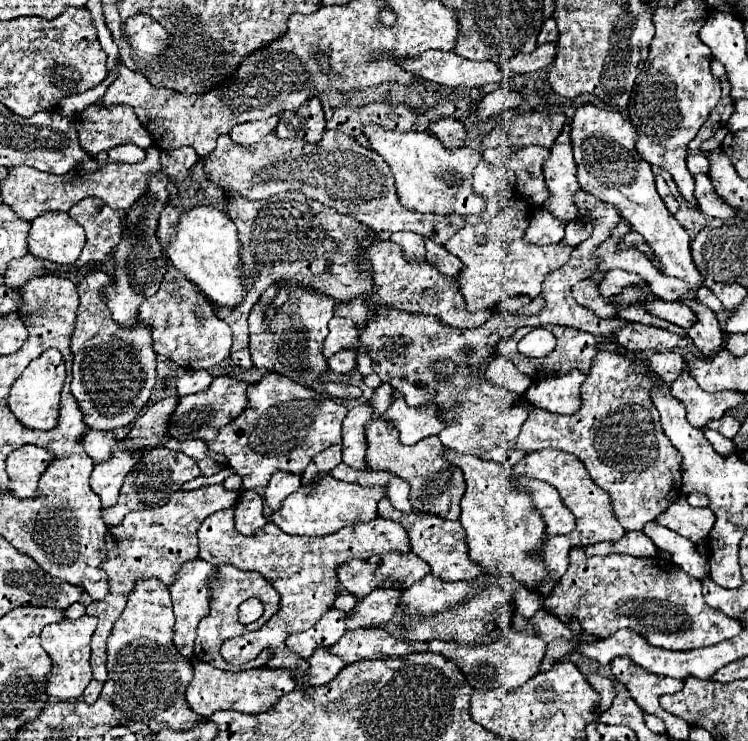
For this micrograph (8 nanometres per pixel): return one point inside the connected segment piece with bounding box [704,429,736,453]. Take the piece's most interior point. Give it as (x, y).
(721, 443)

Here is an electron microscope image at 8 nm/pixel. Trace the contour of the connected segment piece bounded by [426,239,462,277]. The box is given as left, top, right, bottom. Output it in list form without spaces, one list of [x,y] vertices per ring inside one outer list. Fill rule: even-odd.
[[[426,239],[426,249],[428,249],[428,263],[430,265],[434,265],[440,273],[444,273],[448,277],[458,275],[458,271],[462,269],[462,263],[452,253],[448,253],[442,245],[434,243],[432,239]]]

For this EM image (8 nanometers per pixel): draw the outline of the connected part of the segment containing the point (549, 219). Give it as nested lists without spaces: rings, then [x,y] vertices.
[[[538,209],[530,219],[530,227],[526,229],[524,241],[536,243],[536,245],[560,243],[564,237],[564,227],[566,227],[566,221],[558,221],[546,209]]]

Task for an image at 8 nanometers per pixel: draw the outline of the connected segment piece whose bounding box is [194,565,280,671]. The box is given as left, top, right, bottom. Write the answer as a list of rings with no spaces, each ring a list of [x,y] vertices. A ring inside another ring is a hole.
[[[218,565],[218,577],[216,581],[212,583],[212,605],[210,605],[210,613],[200,621],[198,625],[198,637],[196,637],[196,659],[200,661],[206,661],[210,665],[214,665],[216,669],[226,669],[226,671],[240,671],[240,669],[254,669],[254,667],[260,667],[267,663],[268,659],[272,657],[272,651],[264,649],[256,659],[248,661],[248,663],[241,667],[230,665],[222,655],[220,655],[220,647],[226,639],[230,637],[238,637],[238,635],[244,635],[248,631],[256,631],[260,629],[276,611],[278,611],[278,603],[280,603],[280,595],[274,591],[274,587],[256,571],[242,571],[242,569],[236,569],[236,567],[230,567],[230,565]],[[248,597],[258,597],[264,605],[264,615],[250,623],[250,625],[242,625],[238,623],[238,605],[242,604]]]

